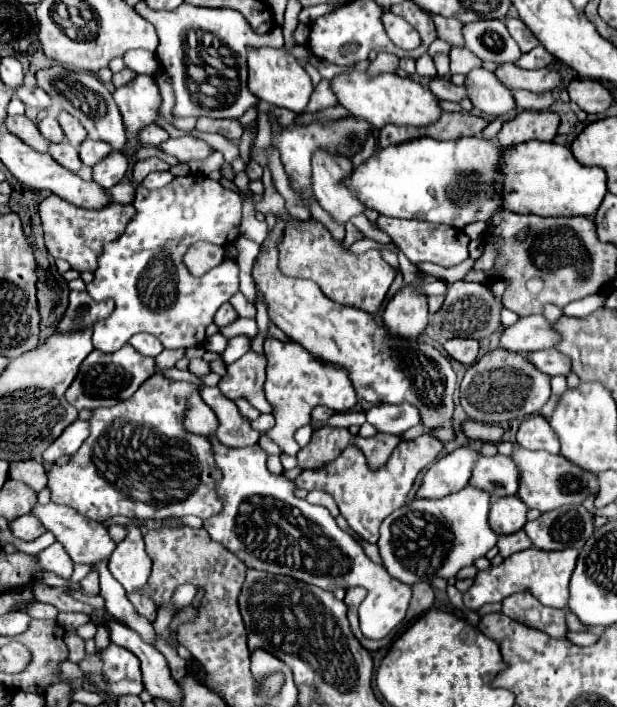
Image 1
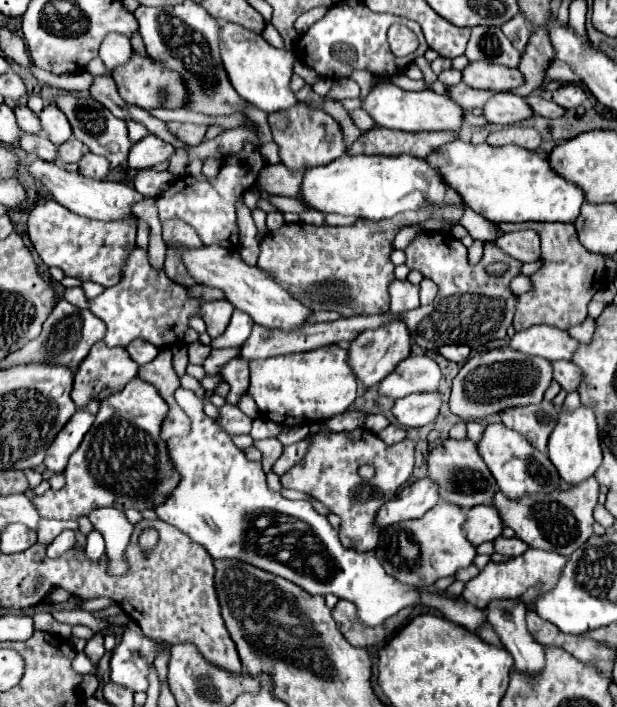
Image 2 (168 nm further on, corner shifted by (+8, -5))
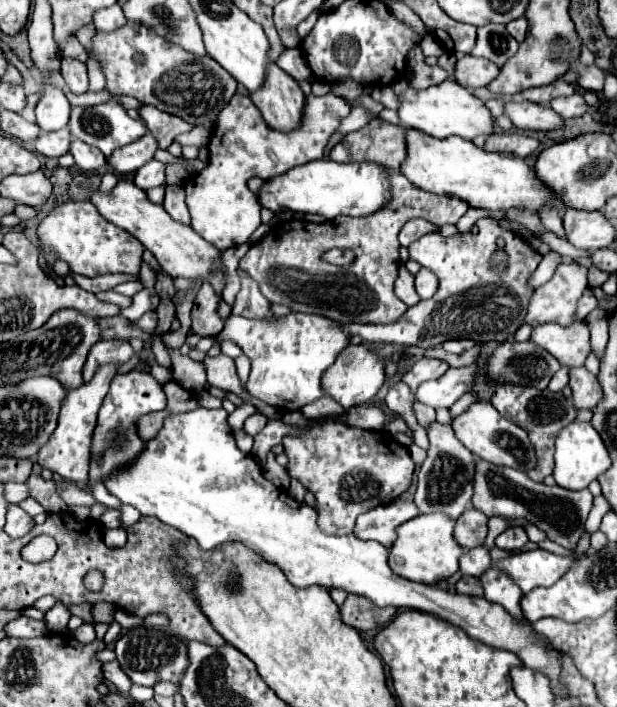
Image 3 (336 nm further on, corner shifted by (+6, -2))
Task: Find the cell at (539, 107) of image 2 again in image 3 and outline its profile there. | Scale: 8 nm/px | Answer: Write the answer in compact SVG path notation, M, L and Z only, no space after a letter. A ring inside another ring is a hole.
M574 93L570 97L558 97L550 101L550 107L564 119L572 119L572 117L580 117L588 111L586 101L582 99L580 93Z

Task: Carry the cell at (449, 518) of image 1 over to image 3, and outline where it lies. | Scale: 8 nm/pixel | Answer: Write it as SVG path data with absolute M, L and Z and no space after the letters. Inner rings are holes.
M424 513L396 529L396 541L390 547L390 569L410 581L434 585L458 571L458 559L464 555L464 547L454 539L456 521L446 513Z

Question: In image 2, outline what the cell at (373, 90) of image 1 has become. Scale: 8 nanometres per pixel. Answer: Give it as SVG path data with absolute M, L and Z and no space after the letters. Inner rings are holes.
M380 82L376 84L370 94L364 98L362 106L378 126L394 128L394 130L406 130L406 132L422 132L422 130L442 130L442 132L460 132L464 122L464 110L450 100L450 96L440 96L432 90L402 90L392 82Z

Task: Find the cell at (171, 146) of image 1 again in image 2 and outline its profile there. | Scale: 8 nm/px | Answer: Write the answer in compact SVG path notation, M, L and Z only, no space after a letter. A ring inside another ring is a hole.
M148 134L146 138L132 144L130 154L128 154L128 166L134 170L152 168L152 166L168 160L172 156L172 152L174 152L174 146L156 138L154 134Z

